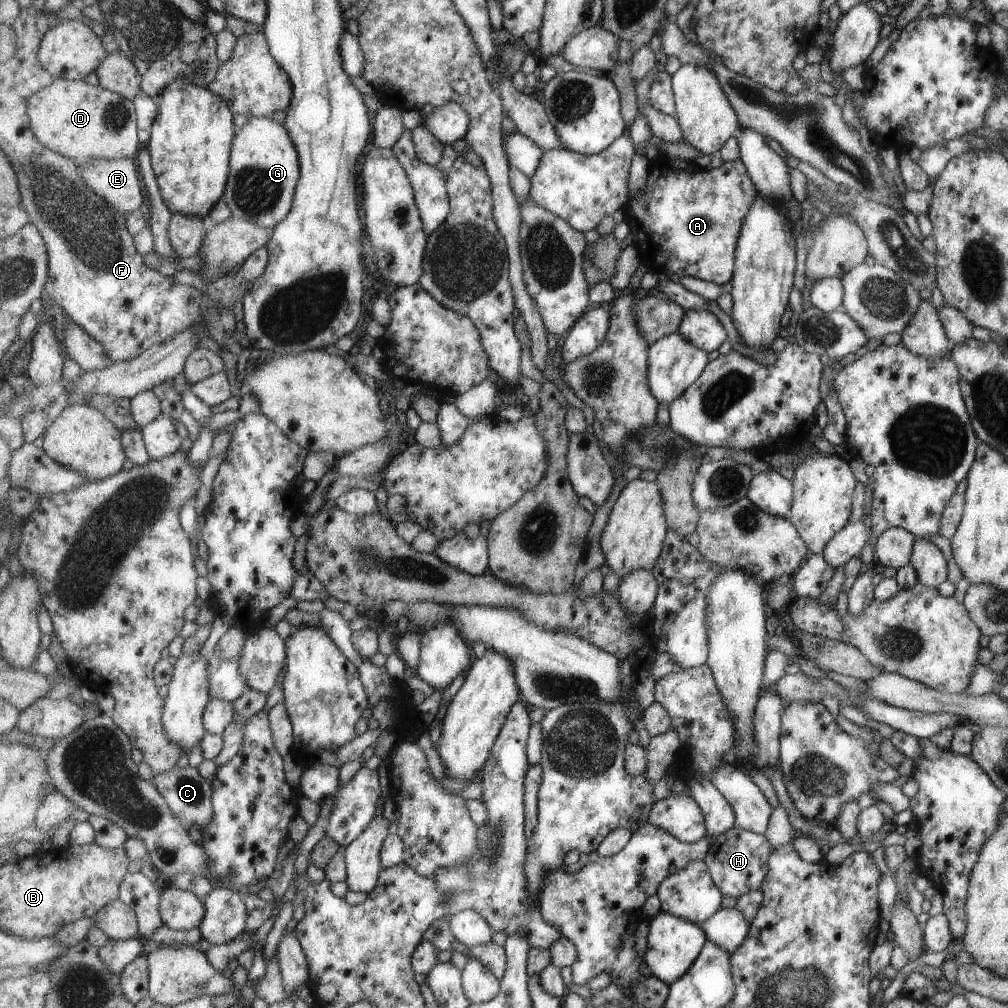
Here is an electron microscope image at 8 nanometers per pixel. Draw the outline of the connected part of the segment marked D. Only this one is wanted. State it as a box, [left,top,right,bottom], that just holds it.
[28,79,143,166]

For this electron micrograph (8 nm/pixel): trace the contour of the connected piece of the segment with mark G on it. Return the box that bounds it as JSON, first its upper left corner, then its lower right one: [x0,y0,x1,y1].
[222,117,302,229]

